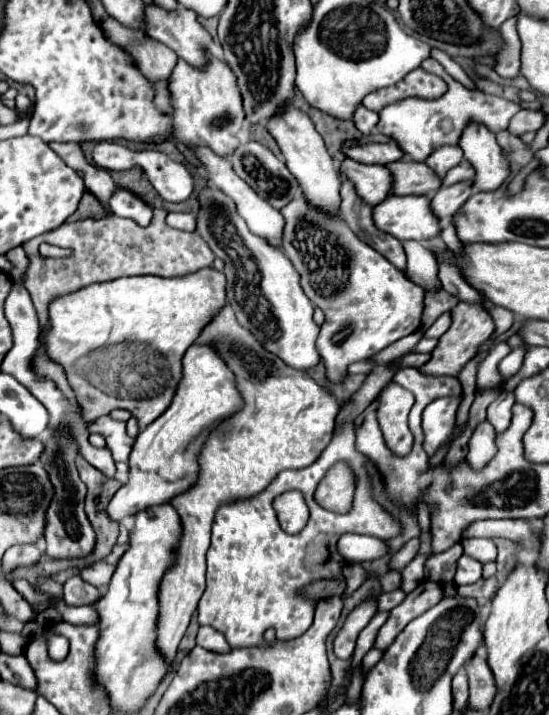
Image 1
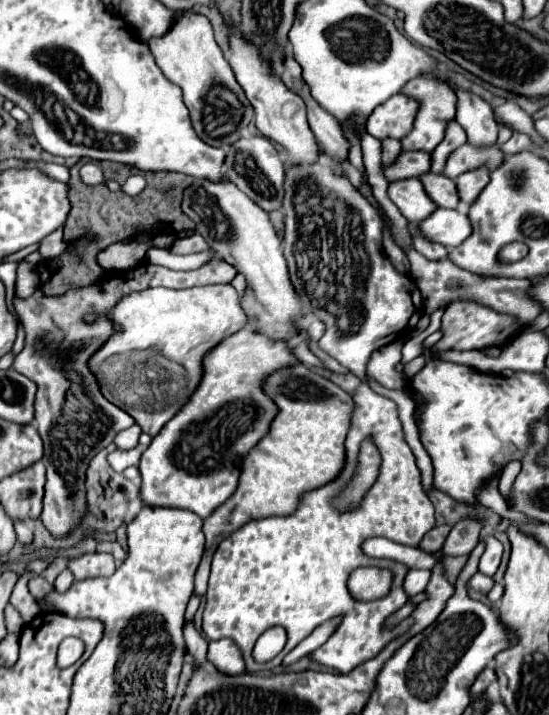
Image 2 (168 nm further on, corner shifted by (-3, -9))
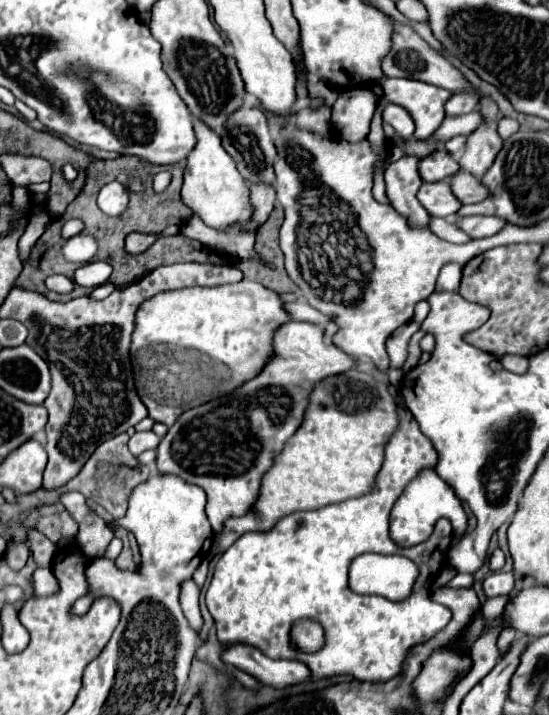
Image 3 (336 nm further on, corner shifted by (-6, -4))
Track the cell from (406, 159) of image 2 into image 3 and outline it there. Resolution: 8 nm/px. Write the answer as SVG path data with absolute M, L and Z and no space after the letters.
M442 148L442 150L436 150L434 154L426 156L426 158L420 162L420 176L422 176L426 182L446 180L446 178L454 176L458 170L460 170L460 164L458 164L444 148Z

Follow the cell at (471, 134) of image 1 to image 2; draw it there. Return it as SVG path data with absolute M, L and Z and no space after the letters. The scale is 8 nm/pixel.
M455 87L455 91L457 91L457 117L455 117L455 121L465 129L467 143L473 147L495 145L499 125L493 117L491 105L469 91L461 91L459 87Z

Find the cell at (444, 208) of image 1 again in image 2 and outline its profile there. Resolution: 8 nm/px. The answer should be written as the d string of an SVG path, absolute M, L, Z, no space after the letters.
M475 169L469 173L463 173L457 179L457 191L459 191L459 199L465 205L471 205L477 195L485 189L485 185L489 183L489 171L487 169Z

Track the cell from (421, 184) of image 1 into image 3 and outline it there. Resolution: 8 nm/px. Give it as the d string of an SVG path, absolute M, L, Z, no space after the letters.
M460 170L460 174L452 176L450 186L462 204L476 204L488 198L488 188L474 174L468 174L466 170Z

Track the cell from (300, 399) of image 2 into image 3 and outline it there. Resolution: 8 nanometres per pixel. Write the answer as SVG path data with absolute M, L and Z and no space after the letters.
M358 370L344 372L316 384L310 396L310 406L304 412L304 422L298 432L286 442L282 454L262 480L262 490L254 508L242 518L228 518L220 544L210 558L224 552L246 532L266 532L268 526L260 516L272 516L272 526L278 516L288 516L300 510L318 510L326 504L358 498L374 488L374 478L384 462L384 446L398 428L398 406L388 390L388 380L370 376Z

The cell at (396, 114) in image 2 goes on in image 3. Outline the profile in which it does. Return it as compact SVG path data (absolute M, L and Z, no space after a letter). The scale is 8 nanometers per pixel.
M388 104L382 112L382 118L384 122L388 122L396 134L400 138L410 138L414 134L414 122L410 118L410 114L402 108L402 106L396 106L396 104Z

